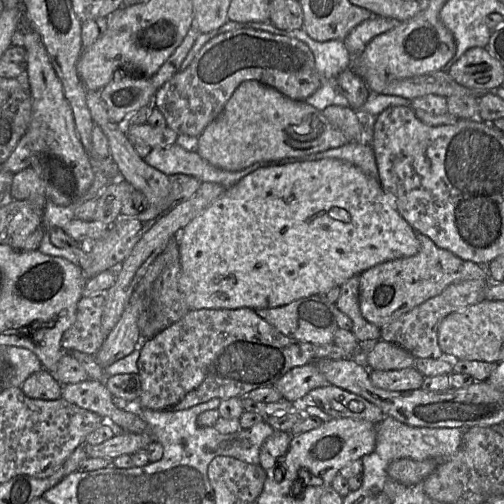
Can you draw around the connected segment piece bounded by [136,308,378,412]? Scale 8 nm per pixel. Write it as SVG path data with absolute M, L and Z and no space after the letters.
M250 308L190 310L178 322L154 337L142 339L137 362L141 393L136 404L142 409L176 412L212 399L243 398L256 389L273 387L292 368L325 359L353 359L364 350L369 352L377 342L360 341L355 347L339 347L333 343L316 345L284 336Z

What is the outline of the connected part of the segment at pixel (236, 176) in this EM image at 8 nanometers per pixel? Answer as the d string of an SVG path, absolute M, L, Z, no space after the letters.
M177 143L168 148L152 148L143 159L151 167L167 176L186 174L199 179L201 182L213 182L230 188L246 175L265 165L276 163L255 163L241 173L227 171L212 166L203 160L196 151L188 151Z

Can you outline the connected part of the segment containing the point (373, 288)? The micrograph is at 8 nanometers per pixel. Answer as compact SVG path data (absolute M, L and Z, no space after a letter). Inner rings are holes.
M417 232L421 243L419 252L411 257L383 262L364 271L359 276L359 307L363 317L379 328L393 322L426 300L439 295L447 286L462 281L484 279L490 280L487 266L464 260L452 252L438 247L429 237Z

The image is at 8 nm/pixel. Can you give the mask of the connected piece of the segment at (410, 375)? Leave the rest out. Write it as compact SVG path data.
M413 366L400 370L374 370L370 379L374 386L389 391L420 389L425 376Z

